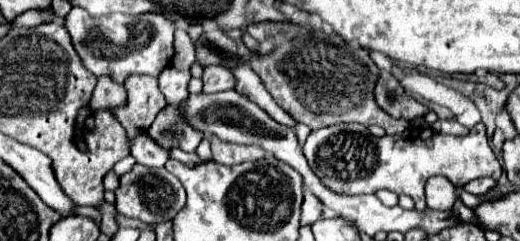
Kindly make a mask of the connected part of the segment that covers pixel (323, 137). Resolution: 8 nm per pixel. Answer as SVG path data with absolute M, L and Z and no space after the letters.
M338 123L312 131L302 151L310 169L330 191L342 195L366 195L376 193L378 189L388 189L396 195L410 195L418 211L426 207L424 185L434 175L446 177L454 187L464 187L472 179L500 179L502 175L502 167L488 145L486 127L482 123L472 127L466 137L450 137L418 127L410 127L400 135L374 137L364 125L358 123L348 123L346 137L346 125Z

